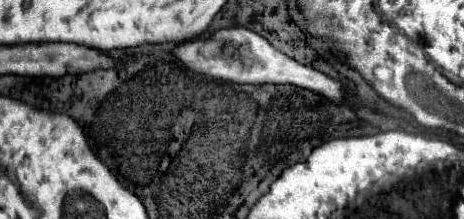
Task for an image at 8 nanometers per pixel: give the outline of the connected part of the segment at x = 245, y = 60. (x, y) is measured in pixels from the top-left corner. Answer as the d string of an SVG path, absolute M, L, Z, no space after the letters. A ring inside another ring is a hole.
M228 27L228 29L220 29L212 33L210 39L194 39L194 41L180 43L172 49L172 55L180 63L184 63L186 69L214 77L214 79L222 79L230 83L250 83L250 85L290 83L296 87L318 91L326 95L328 99L344 99L342 85L338 81L326 77L324 73L312 67L300 65L292 57L274 49L268 39L264 39L262 35L258 35L256 31L248 27Z

